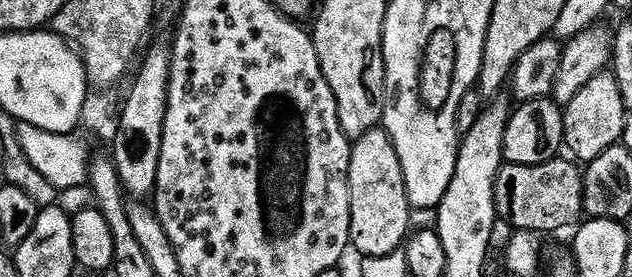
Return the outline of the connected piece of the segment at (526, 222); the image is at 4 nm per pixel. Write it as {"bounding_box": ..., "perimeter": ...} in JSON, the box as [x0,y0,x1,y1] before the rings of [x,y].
{"bounding_box":[495,156,585,234],"perimeter":[[[559,156],[536,166],[503,165],[495,188],[499,217],[514,224],[515,229],[539,234],[568,227],[574,218],[583,215],[585,205],[584,174],[581,167],[572,162]]]}

